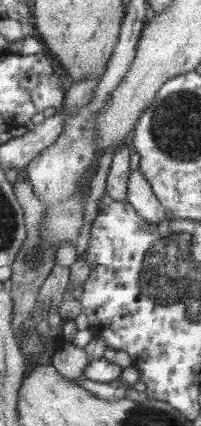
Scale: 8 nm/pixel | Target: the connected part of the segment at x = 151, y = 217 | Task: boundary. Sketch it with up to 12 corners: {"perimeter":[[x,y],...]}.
{"perimeter":[[132,172],[126,200],[150,224],[166,220],[151,182]]}

